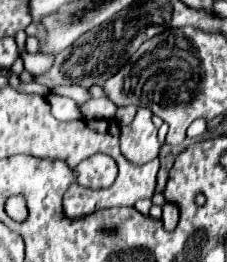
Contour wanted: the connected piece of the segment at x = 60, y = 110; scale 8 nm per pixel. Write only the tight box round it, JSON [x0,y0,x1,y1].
[48,93,80,121]

